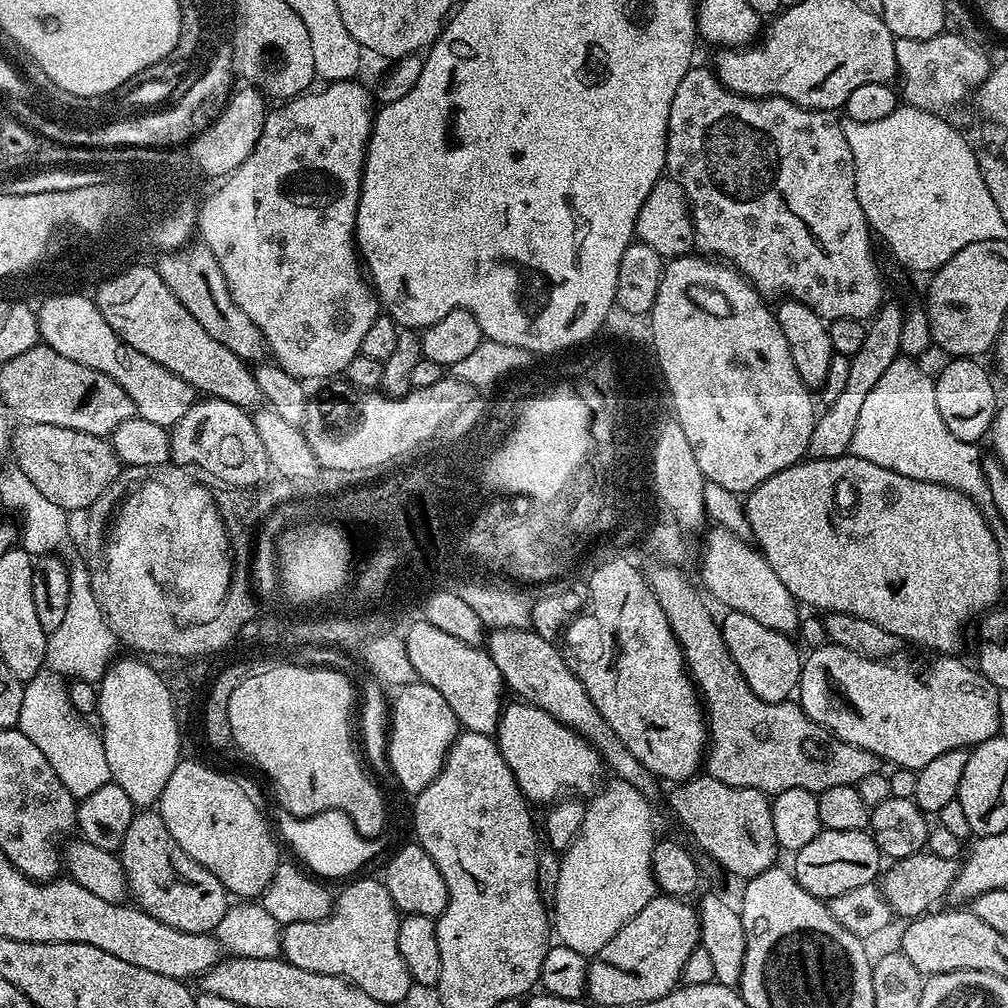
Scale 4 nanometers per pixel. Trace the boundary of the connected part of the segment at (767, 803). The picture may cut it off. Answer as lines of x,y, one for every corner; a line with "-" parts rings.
697,774
673,788
676,789
668,796
673,814
692,835
699,851
716,861
725,873
751,878
777,863
772,801
765,793
753,788
726,786
726,782
718,782
718,778
707,774

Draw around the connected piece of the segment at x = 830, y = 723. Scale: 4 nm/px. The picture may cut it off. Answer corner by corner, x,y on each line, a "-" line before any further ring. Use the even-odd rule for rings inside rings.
825,642
820,648
811,649
811,651
803,657
800,665
798,703
808,717
814,722
818,722
827,732
834,734
842,742
850,742
850,746
858,746
862,750
866,750
870,754
880,757
881,761
888,763
889,760
892,766
896,768
919,770
922,766
926,766
926,762
938,758
938,754
946,754
946,750
958,750
959,748
971,750
975,748
977,744
986,742
990,737
997,735
997,733
1001,731
1000,699
1002,699
1002,693
1000,689
993,686
971,663
968,663
969,665
963,664
963,662
959,660
960,658
961,657
956,654
940,654
935,657
936,661
934,661
933,664
928,664
925,668
907,668
906,665
896,664
897,662
893,662
892,660
862,658
850,650
842,650
842,646

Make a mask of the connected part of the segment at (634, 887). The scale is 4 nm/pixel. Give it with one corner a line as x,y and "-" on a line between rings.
617,778
610,780
587,801
582,830
578,830
571,846
563,849
556,899
550,905
554,913
555,939
570,950
578,950
578,954
586,958
602,950
602,946
606,946
606,942
610,942
610,938
614,938
614,934
618,934
618,930
622,930
622,926
626,926
626,922
630,922
630,918
634,918
646,902
658,895
656,880
652,877
654,835
649,797
626,781

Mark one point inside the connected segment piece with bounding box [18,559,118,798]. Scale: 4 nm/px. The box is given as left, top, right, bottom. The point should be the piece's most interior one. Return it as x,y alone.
82,648

